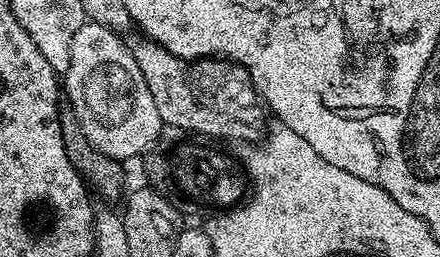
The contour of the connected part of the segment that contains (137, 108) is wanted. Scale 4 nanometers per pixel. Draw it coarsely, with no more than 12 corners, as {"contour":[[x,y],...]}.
{"contour":[[119,32],[70,41],[64,99],[100,153],[141,156],[164,124]]}

